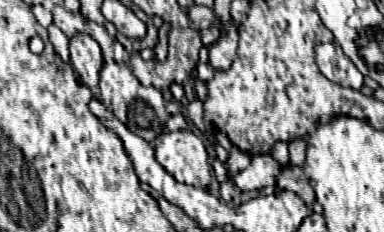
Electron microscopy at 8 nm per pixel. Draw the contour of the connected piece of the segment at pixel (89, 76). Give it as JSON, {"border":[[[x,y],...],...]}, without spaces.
{"border":[[[76,34],[70,40],[70,58],[80,80],[98,96],[98,74],[102,68],[102,52],[98,42],[88,34]]]}

